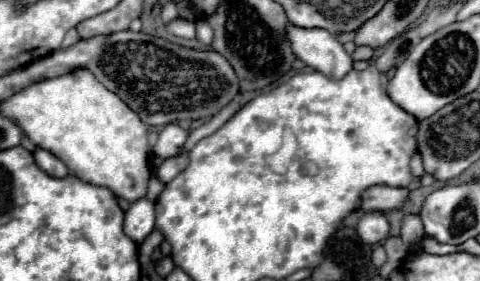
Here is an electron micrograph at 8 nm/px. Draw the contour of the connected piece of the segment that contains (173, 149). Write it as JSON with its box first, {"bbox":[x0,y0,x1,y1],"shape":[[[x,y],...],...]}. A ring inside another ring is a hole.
{"bbox":[154,124,188,158],"shape":[[[168,124],[162,128],[160,136],[158,136],[158,142],[154,146],[154,154],[160,156],[160,158],[172,158],[172,156],[178,156],[180,148],[184,146],[186,142],[186,136],[188,136],[188,130],[180,128],[178,124]]]}

